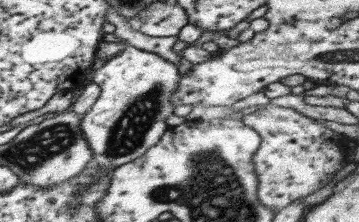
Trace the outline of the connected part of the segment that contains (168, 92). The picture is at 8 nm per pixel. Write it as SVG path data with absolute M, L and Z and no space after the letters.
M126 46L125 50L108 58L102 67L93 70L93 77L93 83L98 84L101 93L92 109L83 115L80 124L92 152L91 171L89 181L77 183L76 201L98 178L138 159L165 137L169 128L166 120L174 115L176 107L172 104L172 97L180 87L180 72L175 63L132 46Z

